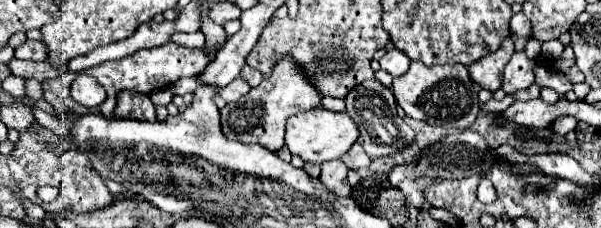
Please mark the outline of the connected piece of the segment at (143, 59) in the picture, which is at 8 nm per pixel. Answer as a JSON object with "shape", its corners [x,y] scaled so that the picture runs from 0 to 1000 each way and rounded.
{"shape":[[[275,189],[275,197],[255,206],[255,215],[225,224],[221,241],[195,259],[195,268],[178,268],[178,276],[148,294],[141,320],[155,329],[171,373],[171,390],[178,408],[178,434],[161,469],[161,487],[168,504],[188,504],[188,478],[191,478],[191,452],[195,452],[195,408],[201,390],[251,408],[258,390],[268,390],[275,373],[291,364],[298,338],[331,329],[331,311],[338,311],[338,294],[344,294],[344,276],[348,276],[348,250],[341,232],[341,206],[338,215],[314,215],[314,206],[304,206],[304,197],[295,197],[295,189]]]}

